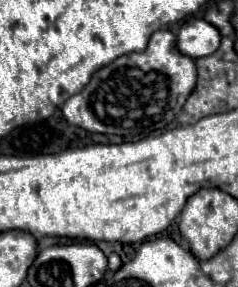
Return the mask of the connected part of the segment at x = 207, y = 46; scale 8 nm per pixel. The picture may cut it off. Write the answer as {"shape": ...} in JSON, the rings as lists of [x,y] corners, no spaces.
{"shape":[[[203,17],[187,19],[177,33],[179,51],[191,59],[215,53],[215,49],[219,47],[219,41],[221,41],[221,35],[217,27],[213,27]]]}

